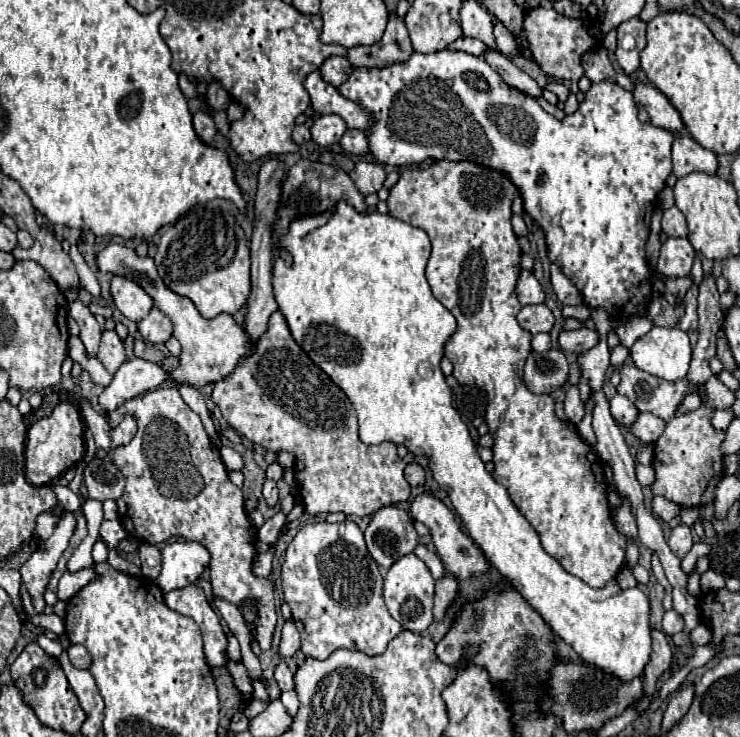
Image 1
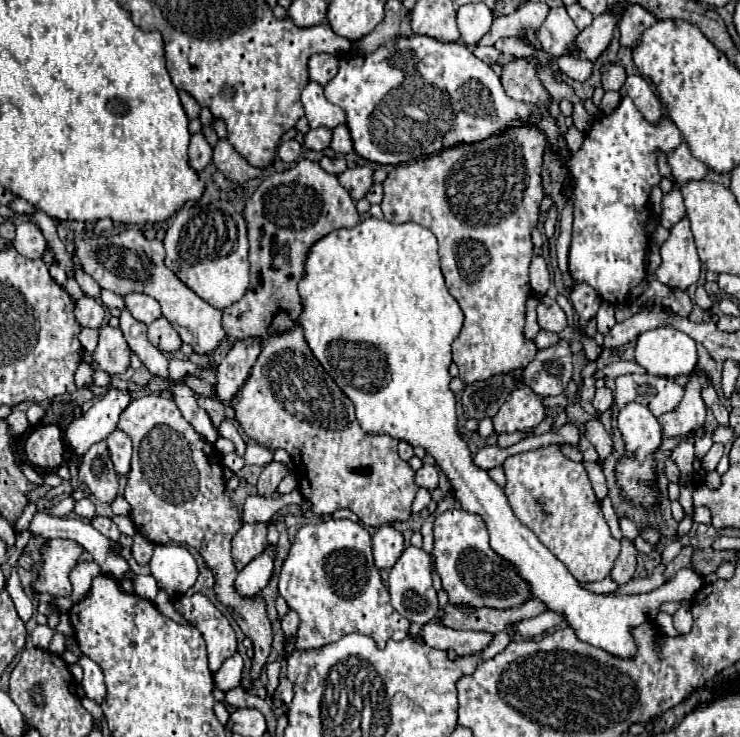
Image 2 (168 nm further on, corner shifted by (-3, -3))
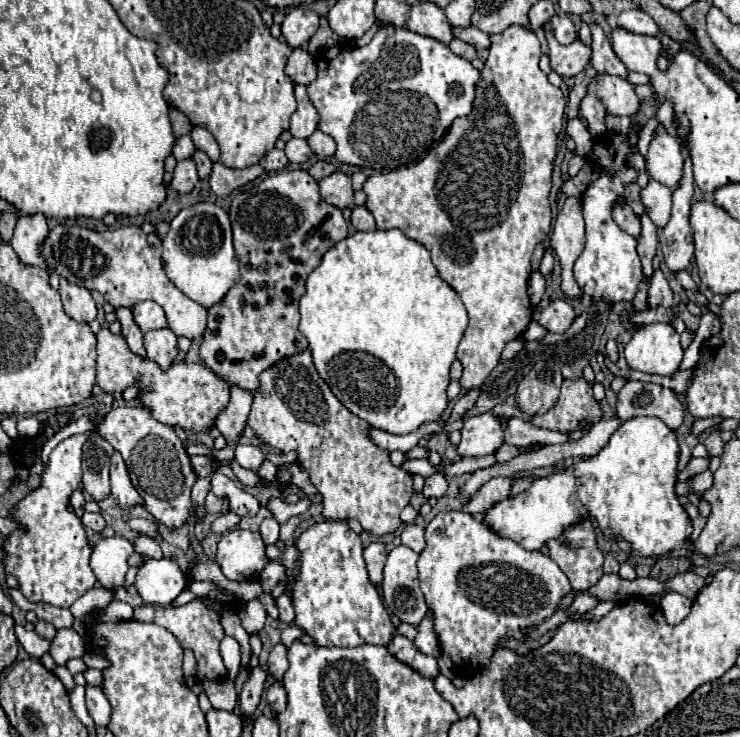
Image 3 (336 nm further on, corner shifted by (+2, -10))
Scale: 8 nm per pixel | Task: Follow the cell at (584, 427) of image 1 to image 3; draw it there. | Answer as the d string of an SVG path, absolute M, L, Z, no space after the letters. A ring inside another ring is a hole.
M719 430L711 432L711 436L705 440L705 446L707 446L707 452L711 456L721 456L721 452L723 452L723 440L719 436Z

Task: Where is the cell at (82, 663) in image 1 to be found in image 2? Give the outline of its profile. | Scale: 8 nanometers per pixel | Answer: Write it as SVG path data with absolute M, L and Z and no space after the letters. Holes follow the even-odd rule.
M80 655L78 657L78 665L84 669L84 679L82 679L82 687L84 687L84 693L102 703L102 697L106 695L106 685L104 685L104 677L102 677L102 671L98 667L96 661L92 661L90 657L86 655Z

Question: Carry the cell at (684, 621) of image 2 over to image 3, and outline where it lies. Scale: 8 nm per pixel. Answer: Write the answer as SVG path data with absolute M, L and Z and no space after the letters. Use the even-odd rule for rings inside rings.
M671 592L667 596L661 598L661 610L665 614L665 618L669 620L669 624L679 624L691 610L691 600L677 594L677 592Z

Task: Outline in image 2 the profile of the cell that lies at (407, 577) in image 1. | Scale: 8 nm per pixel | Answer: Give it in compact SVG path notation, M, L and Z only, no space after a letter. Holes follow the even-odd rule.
M406 547L404 553L400 555L400 559L396 561L396 565L390 569L390 577L388 577L388 591L392 597L392 607L406 617L410 623L418 623L418 625L426 625L434 619L434 615L438 613L438 599L436 599L436 589L432 585L432 567L430 567L430 559L422 549L416 547Z

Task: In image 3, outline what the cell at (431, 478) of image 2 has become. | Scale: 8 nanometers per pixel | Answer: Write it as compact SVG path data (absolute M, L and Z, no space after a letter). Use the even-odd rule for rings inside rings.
M433 474L429 478L425 478L425 486L423 486L423 496L425 498L441 498L447 492L447 478L443 474Z

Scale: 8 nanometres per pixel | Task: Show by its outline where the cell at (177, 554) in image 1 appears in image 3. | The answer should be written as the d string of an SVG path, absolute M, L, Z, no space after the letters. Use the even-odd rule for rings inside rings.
M169 558L147 560L135 578L135 588L145 604L169 606L187 586L187 576Z

